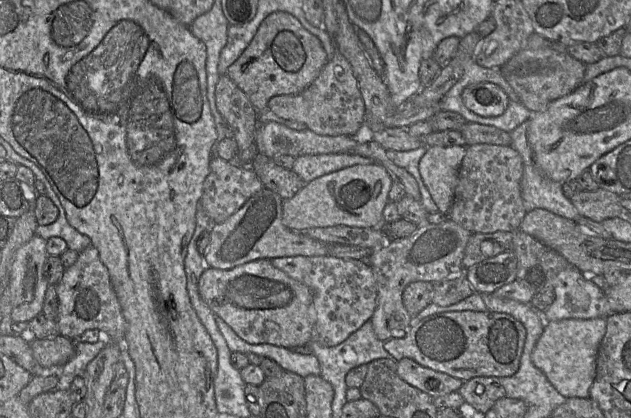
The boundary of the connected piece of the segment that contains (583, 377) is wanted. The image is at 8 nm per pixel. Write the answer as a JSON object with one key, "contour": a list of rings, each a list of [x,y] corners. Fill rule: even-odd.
{"contour":[[[606,318],[548,321],[532,351],[532,362],[565,398],[587,398],[595,378],[598,349],[605,332]]]}

